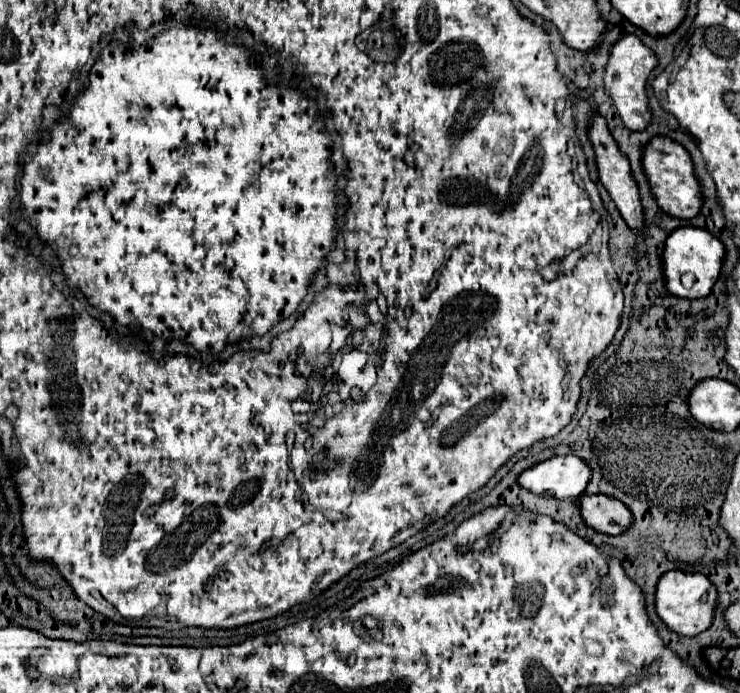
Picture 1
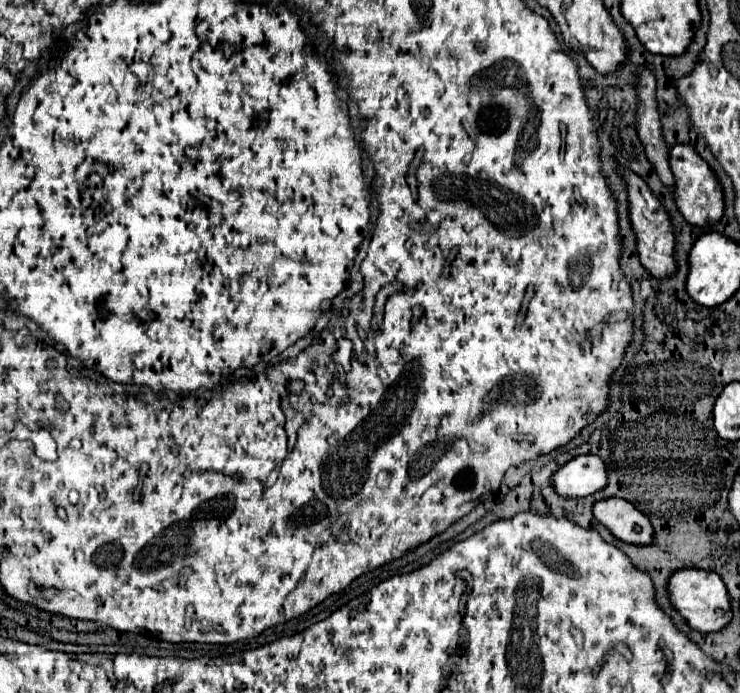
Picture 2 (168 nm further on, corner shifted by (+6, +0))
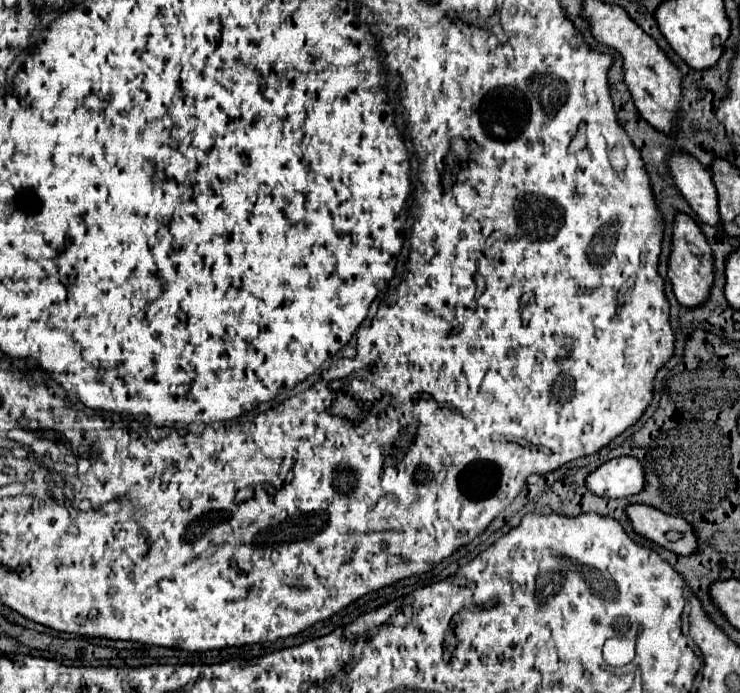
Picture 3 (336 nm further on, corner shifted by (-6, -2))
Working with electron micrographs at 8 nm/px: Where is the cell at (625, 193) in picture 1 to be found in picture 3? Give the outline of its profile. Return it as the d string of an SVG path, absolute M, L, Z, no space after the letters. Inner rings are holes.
M678 211L674 215L672 223L672 243L670 243L670 259L668 259L668 279L672 281L674 295L682 307L700 305L706 301L712 279L714 279L714 267L712 267L712 251L706 243L706 237L702 235L700 227L694 223L692 217ZM692 249L698 249L700 255L696 255Z

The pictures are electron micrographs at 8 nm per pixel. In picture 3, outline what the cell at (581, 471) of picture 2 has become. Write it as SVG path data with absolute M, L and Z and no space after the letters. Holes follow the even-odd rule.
M618 457L594 469L586 485L598 497L628 497L644 489L644 471L634 457Z

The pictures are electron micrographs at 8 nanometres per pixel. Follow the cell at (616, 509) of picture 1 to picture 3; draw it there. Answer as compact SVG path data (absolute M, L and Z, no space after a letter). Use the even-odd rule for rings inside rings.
M628 505L626 515L640 537L680 555L696 551L696 537L684 517L666 515L648 505Z

